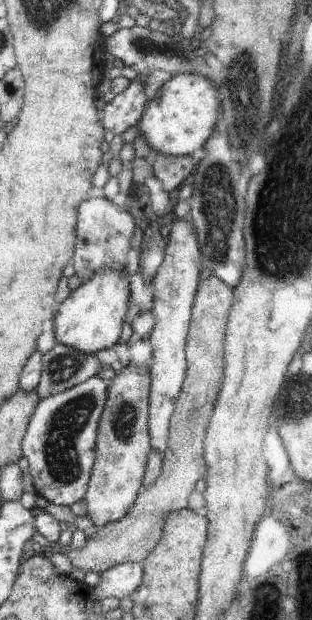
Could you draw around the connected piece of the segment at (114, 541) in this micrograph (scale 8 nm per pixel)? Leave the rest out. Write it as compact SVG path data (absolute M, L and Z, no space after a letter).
M212 275L203 281L199 281L191 311L185 347L187 359L186 379L184 379L184 387L182 387L182 391L178 395L174 413L169 421L167 448L165 456L162 458L161 475L153 485L140 489L136 501L126 517L101 527L95 537L87 539L86 545L82 549L70 550L66 556L74 569L80 568L85 572L94 571L94 573L100 573L124 562L141 562L145 560L146 556L160 541L163 525L168 514L188 508L189 495L194 491L196 483L205 479L207 473L207 463L204 457L205 437L210 418L212 417L212 411L214 411L217 397L223 384L225 368L224 342L229 311L233 301L234 290L229 285L226 285L218 276Z

